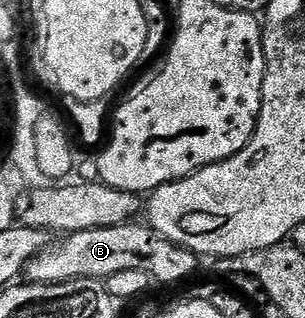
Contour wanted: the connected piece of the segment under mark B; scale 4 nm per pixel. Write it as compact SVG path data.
M132 221L130 223L122 223L121 225L113 225L112 227L106 227L105 229L85 229L84 231L78 231L72 235L60 238L60 243L56 245L48 246L46 251L41 251L37 257L33 257L30 262L27 263L25 268L25 279L28 283L64 283L70 279L98 279L100 281L106 281L109 277L113 277L113 273L121 273L125 269L141 269L145 273L149 273L152 280L156 284L159 283L179 283L182 279L187 279L195 271L195 263L197 263L197 256L193 254L189 249L185 249L181 245L177 245L173 241L169 241L161 233L157 233L146 222Z

